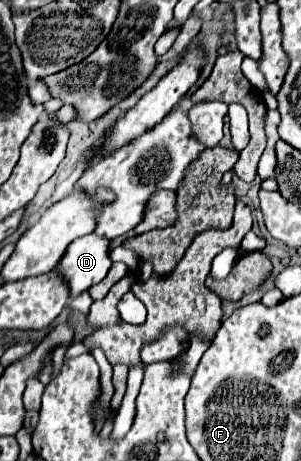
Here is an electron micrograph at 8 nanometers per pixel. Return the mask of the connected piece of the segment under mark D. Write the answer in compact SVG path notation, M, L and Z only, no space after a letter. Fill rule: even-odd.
M96 234L76 238L68 246L64 258L56 264L54 272L58 272L66 280L70 298L76 298L80 292L104 280L112 266L108 252L108 240L98 238Z

